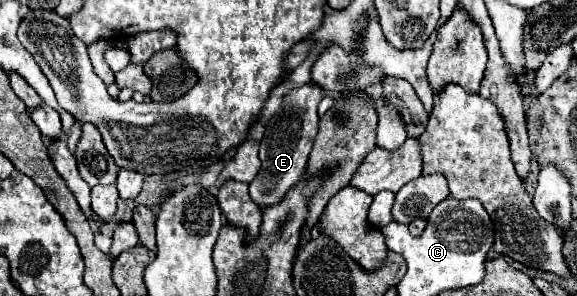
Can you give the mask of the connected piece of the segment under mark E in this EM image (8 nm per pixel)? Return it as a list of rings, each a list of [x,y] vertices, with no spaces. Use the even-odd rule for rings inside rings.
[[[308,82],[294,88],[282,98],[282,106],[266,124],[264,138],[260,142],[260,174],[250,182],[250,196],[258,206],[270,206],[284,198],[290,186],[294,186],[306,170],[308,154],[318,132],[318,104],[324,96],[324,88]]]

